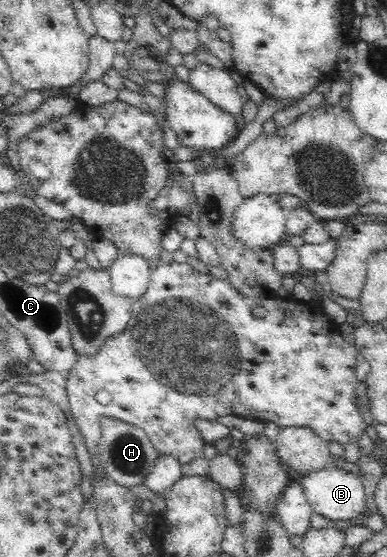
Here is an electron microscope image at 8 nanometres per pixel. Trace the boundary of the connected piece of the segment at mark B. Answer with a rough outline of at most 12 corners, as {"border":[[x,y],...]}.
{"border":[[334,462],[301,481],[313,511],[361,521],[360,477]]}

